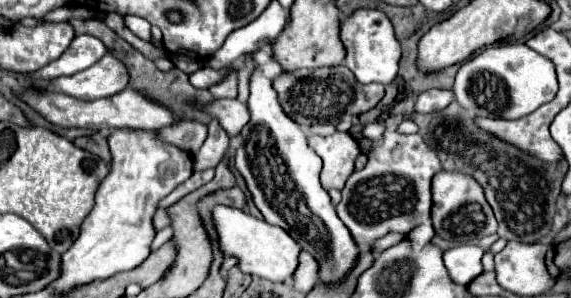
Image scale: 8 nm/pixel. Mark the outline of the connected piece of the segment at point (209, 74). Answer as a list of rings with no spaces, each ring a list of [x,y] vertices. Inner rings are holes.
[[[227,66],[227,68],[223,68],[223,70],[201,68],[201,70],[193,72],[193,74],[189,74],[189,82],[191,82],[195,88],[209,88],[211,84],[219,82],[219,80],[227,74],[227,70],[229,70],[229,68],[235,68],[235,66]]]

